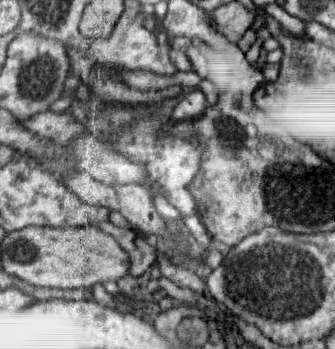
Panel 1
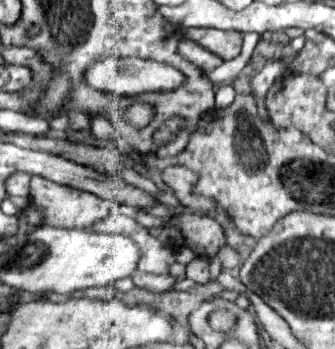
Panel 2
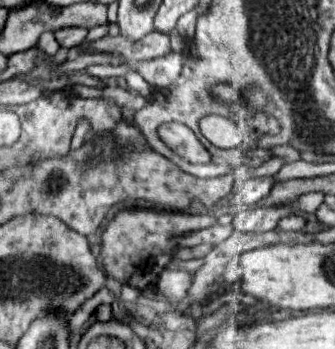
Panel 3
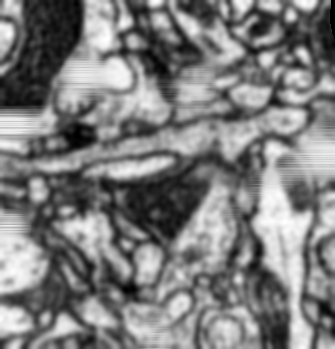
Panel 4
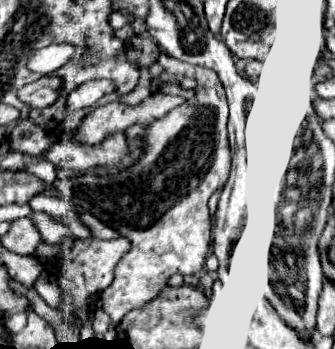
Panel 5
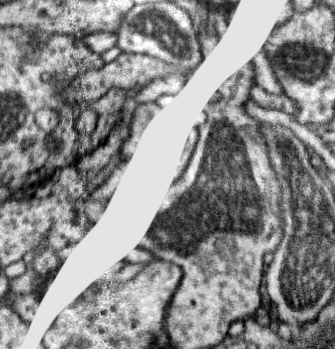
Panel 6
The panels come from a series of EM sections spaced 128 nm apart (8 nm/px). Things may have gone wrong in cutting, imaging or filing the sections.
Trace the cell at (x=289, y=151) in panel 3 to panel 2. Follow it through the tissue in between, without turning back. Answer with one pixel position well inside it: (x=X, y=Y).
(x=79, y=122)

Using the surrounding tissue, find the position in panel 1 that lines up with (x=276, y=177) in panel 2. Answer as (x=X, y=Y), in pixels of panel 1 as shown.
(x=255, y=181)

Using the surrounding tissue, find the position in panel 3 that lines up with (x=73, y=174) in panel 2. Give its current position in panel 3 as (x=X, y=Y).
(x=277, y=190)

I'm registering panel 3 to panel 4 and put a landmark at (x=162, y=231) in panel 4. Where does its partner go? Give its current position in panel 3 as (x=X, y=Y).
(x=172, y=248)

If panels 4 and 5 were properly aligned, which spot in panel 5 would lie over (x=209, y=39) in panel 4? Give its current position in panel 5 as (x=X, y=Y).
(x=194, y=31)

